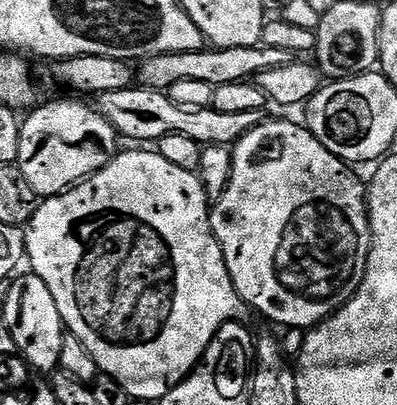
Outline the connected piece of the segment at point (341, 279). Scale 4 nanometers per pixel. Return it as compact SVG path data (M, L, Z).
M268 119L261 120L259 125L255 125L254 128L248 132L247 135L242 138L241 141L237 141L234 148L232 149L232 178L230 183L226 187L224 194L214 202L210 209L210 216L212 218L212 234L218 239L220 244L220 255L224 261L226 267L228 268L228 277L234 283L236 288L236 295L240 296L245 303L255 311L257 314L260 313L264 317L269 317L276 325L285 325L285 330L299 330L299 331L311 331L316 328L316 326L321 325L323 321L328 320L333 314L339 312L341 308L351 298L354 296L358 290L360 290L360 285L364 281L364 276L366 275L366 267L368 266L368 256L370 255L370 247L372 246L372 221L368 217L368 191L365 182L360 182L360 177L355 173L353 166L349 162L344 161L340 157L335 157L330 151L326 151L326 147L322 147L322 143L318 143L318 139L315 135L310 132L307 127L303 124L295 125L292 121L268 121Z

